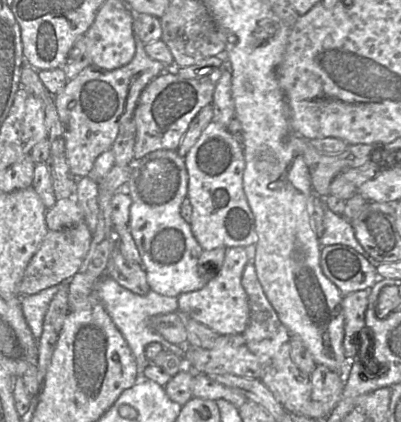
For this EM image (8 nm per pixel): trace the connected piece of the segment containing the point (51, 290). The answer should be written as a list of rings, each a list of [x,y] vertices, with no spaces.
[[[54,285],[37,294],[21,296],[20,304],[24,318],[38,341],[43,331],[43,320],[49,303],[59,290],[60,285]]]

